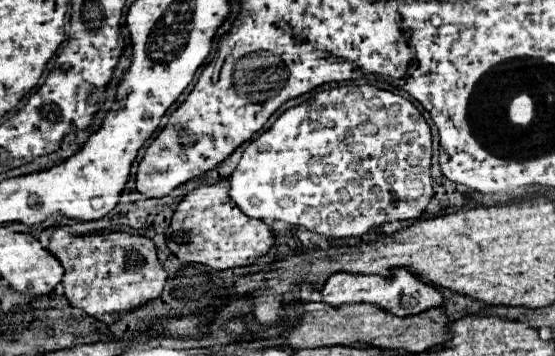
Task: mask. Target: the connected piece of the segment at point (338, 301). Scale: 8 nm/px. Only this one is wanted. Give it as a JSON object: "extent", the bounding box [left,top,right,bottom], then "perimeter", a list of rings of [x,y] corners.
{"extent":[320,269,442,315],"perimeter":[[[394,269],[390,277],[382,275],[352,275],[350,281],[326,281],[326,285],[320,289],[322,301],[328,305],[344,305],[344,303],[372,303],[382,307],[384,311],[392,315],[416,315],[422,313],[424,309],[430,307],[440,307],[442,305],[442,295],[434,285],[428,285],[420,281],[414,273],[408,269]]]}

